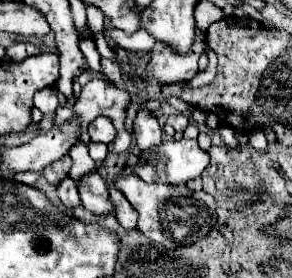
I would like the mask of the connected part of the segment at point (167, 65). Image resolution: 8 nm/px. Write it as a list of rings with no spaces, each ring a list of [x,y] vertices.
[[[195,28],[195,42],[191,50],[185,54],[177,52],[173,46],[167,46],[165,42],[155,42],[145,76],[155,78],[159,84],[191,80],[199,70],[197,62],[199,62],[199,56],[205,54],[205,50],[207,50],[205,32],[199,28]]]

